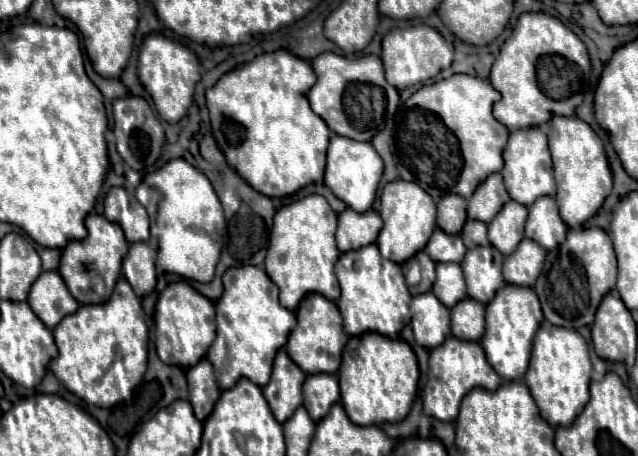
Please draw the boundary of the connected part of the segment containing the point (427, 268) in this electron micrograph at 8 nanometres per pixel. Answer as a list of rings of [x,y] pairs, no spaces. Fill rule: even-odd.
[[[419,251],[415,257],[421,265],[421,283],[411,289],[411,295],[421,295],[421,293],[429,291],[435,281],[435,261],[425,251]]]

